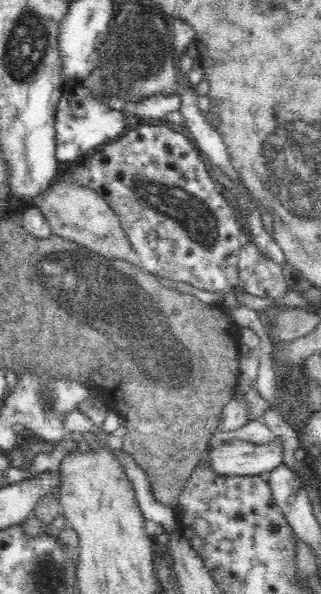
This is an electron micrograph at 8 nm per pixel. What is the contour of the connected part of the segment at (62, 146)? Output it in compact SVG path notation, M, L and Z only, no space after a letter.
M74 85L64 90L56 107L56 157L58 161L76 161L99 151L106 143L117 140L126 129L126 117L122 111L110 109L108 103L96 98L88 87Z

